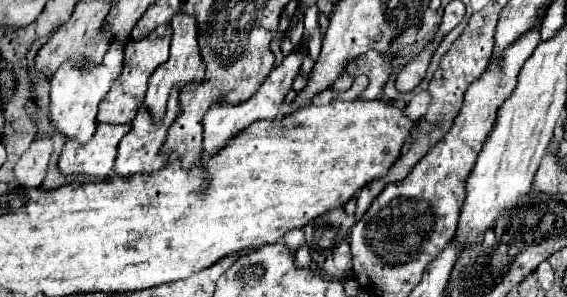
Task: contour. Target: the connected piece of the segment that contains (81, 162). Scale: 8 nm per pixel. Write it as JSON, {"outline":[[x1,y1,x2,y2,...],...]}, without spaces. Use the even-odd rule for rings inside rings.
{"outline":[[99,124,93,138,85,144,67,140,59,158,63,174,89,174,95,178,109,178,117,156,119,140,131,130,131,124]]}

